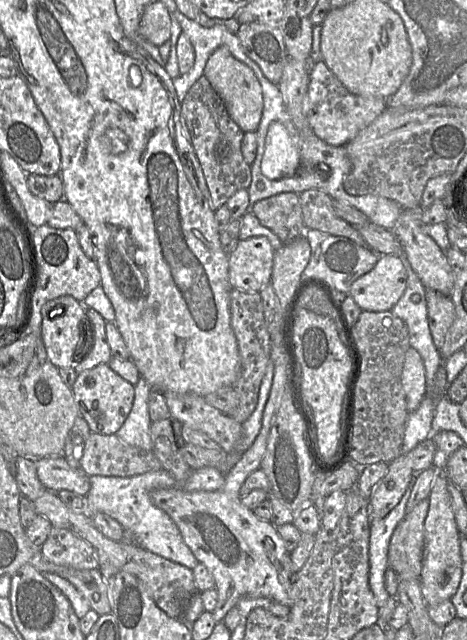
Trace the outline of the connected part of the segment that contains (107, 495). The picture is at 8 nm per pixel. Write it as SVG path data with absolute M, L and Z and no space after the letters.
M166 470L148 471L131 477L89 476L90 489L86 498L87 512L103 512L117 520L140 547L173 562L193 569L199 561L184 542L169 515L153 504L150 493L154 489L182 487Z

